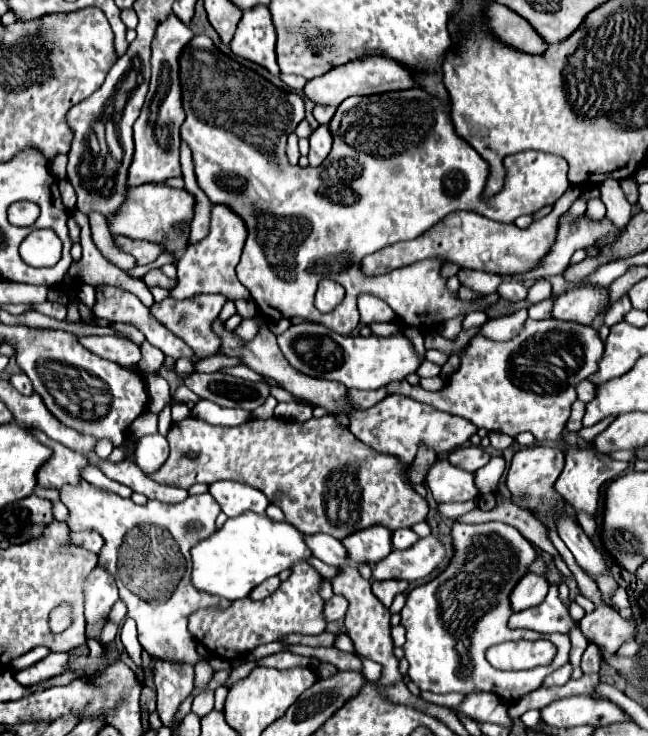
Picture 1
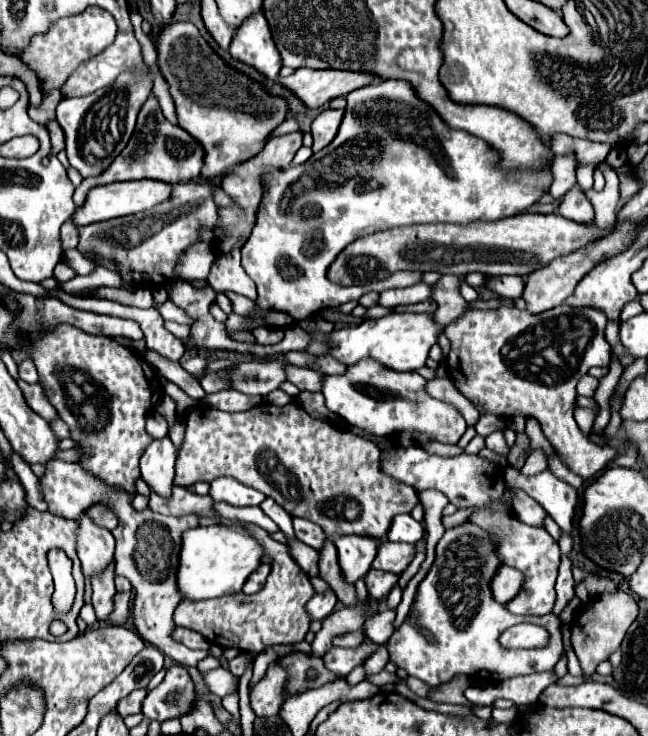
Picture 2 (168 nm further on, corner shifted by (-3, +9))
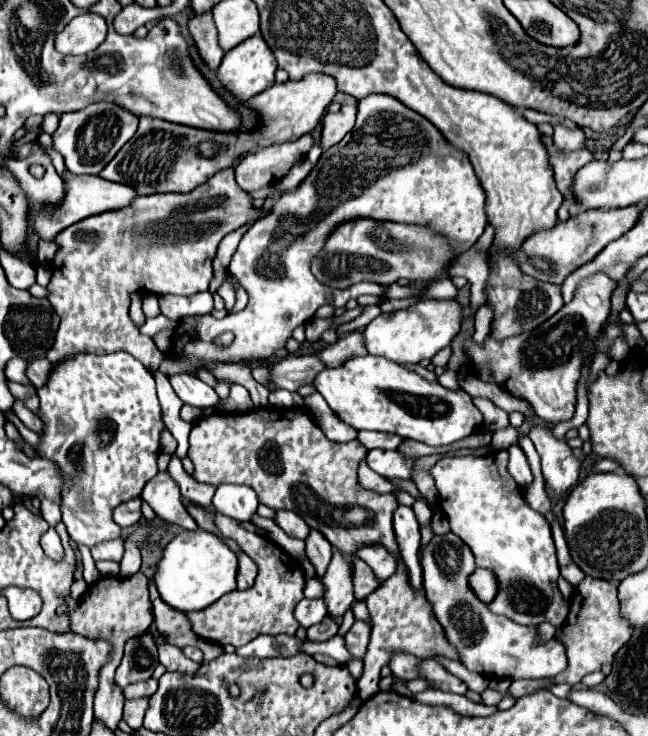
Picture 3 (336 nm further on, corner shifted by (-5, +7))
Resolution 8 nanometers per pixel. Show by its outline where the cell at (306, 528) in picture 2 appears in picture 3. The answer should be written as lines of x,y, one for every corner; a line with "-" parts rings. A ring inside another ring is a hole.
276,510
274,522
276,522
288,536
294,536
294,538
300,538
300,540
304,540
304,538
308,536
308,530
310,530
310,528
306,528
306,522
304,522
298,514
294,514
294,512
290,512
290,510

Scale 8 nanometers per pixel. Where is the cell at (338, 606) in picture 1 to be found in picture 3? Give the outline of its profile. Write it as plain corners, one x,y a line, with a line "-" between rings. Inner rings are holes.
304,598
294,608
294,618
304,628
310,628
310,626
322,622
324,616
326,616
326,604
324,604
324,600
308,600
308,598

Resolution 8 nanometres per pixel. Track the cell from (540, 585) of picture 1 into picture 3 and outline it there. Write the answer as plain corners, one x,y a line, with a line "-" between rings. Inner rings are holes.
476,568
476,570
470,574
468,586
470,586
472,592
476,594
476,598
480,598
482,602
490,602
490,600
494,598
494,592
496,592
494,576
490,576
490,572
486,572
484,568

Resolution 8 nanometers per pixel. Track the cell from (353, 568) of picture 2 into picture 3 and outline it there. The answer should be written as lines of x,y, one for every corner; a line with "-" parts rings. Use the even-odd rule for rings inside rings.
334,552
330,568
320,578
324,584
324,602
328,608
328,616
340,618
350,604
354,602
354,590
350,584
350,560
352,556
342,556

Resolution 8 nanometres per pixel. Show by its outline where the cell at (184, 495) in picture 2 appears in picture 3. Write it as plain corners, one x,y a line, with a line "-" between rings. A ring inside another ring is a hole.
216,512
216,526
226,536
232,538
242,552
246,552
258,566
258,576
252,588
248,590
236,590
228,592
220,600
216,600
210,608
202,612
190,612
188,620
192,622
192,628
198,636
216,642
216,644
232,644
236,648
244,646
252,638
260,634
294,634
298,630
298,622
294,620
294,606
304,598
304,572
300,562
290,556
288,552
282,552
282,548
246,528
242,528
238,522
228,520
228,516
222,516

